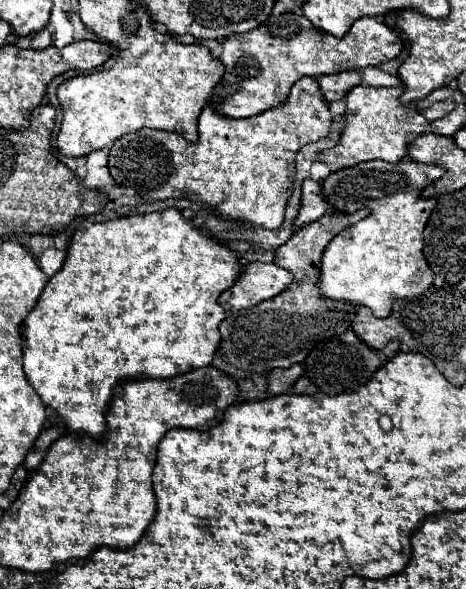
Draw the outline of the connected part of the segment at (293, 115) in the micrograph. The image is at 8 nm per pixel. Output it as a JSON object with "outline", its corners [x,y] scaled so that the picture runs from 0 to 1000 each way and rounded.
{"outline":[[[648,131],[639,141],[631,141],[627,158],[605,182],[567,188],[562,195],[549,199],[498,202],[476,195],[459,175],[442,175],[425,209],[429,233],[412,250],[395,250],[395,233],[365,222],[300,219],[275,226],[240,246],[232,284],[245,307],[258,317],[288,321],[313,341],[395,334],[455,351],[481,372],[511,372],[554,385],[597,389],[609,375],[614,345],[631,324],[627,321],[631,317],[627,304],[635,297],[631,267],[652,246],[700,233],[708,226],[708,212],[712,195],[704,188],[704,175],[687,154],[682,138],[674,131]]]}

